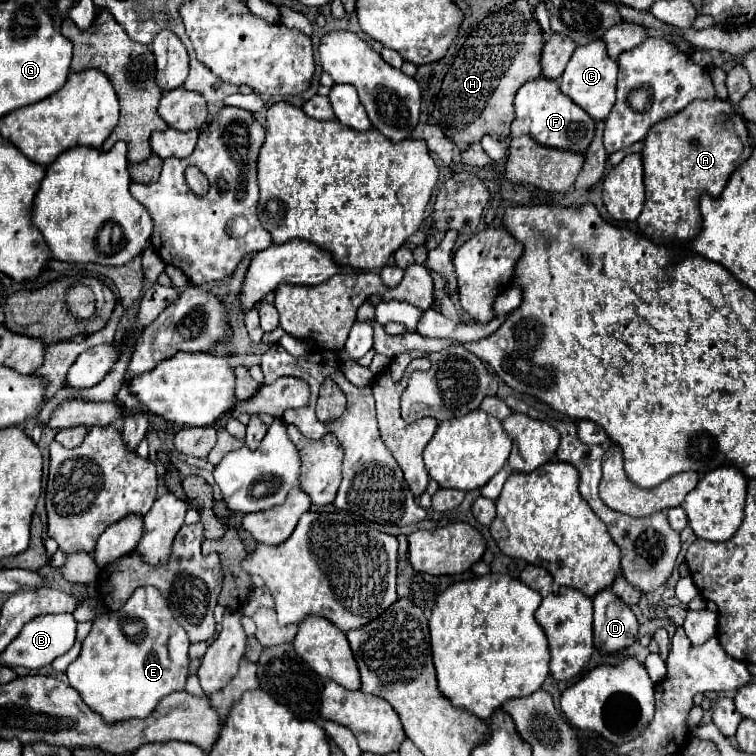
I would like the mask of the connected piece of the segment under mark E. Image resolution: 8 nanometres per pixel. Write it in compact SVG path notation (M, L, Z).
M141 587L119 609L105 613L93 621L91 633L83 641L79 657L67 667L69 685L77 689L81 699L109 723L121 723L129 719L145 719L157 707L159 699L185 689L189 667L189 637L185 629L175 621L165 597L157 587Z

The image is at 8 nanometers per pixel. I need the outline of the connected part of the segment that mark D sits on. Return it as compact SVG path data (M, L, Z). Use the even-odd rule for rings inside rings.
M609 589L599 591L593 597L595 621L593 639L595 647L613 655L631 647L637 639L637 617L635 613Z

